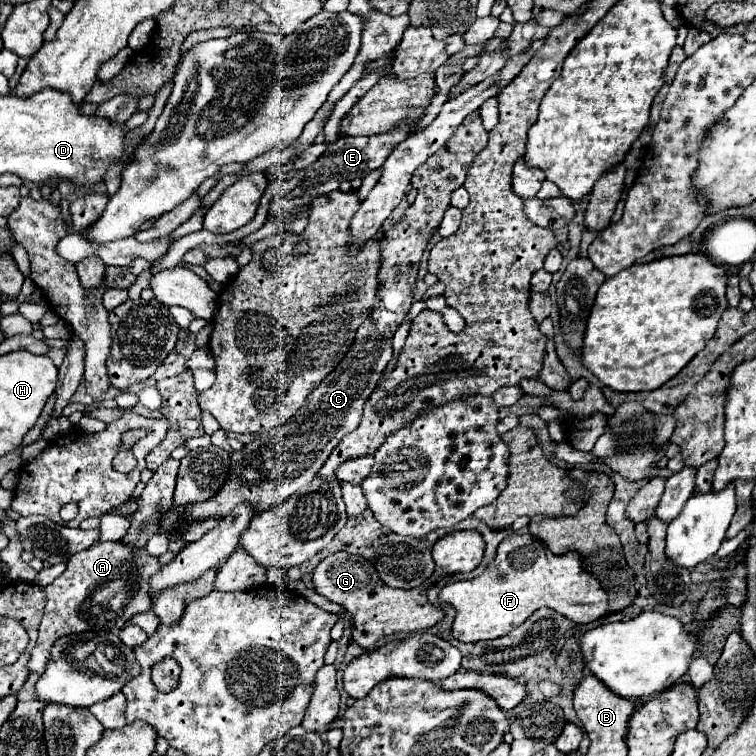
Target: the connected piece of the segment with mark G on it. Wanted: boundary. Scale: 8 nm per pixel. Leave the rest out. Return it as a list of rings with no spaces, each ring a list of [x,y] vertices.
[[[333,553],[313,569],[311,577],[313,577],[313,587],[321,597],[345,607],[345,611],[351,617],[353,641],[365,649],[377,643],[381,637],[393,633],[413,633],[413,631],[429,629],[443,619],[443,611],[427,603],[425,587],[417,587],[409,591],[387,587],[379,579],[375,567],[361,555]]]

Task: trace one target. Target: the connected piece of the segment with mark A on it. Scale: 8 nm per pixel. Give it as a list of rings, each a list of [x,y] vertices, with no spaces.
[[[117,541],[97,543],[87,551],[71,555],[67,569],[45,587],[47,605],[43,621],[39,625],[37,645],[33,649],[33,659],[29,661],[31,673],[45,671],[49,659],[49,649],[57,637],[83,631],[113,631],[123,629],[125,621],[137,613],[151,609],[149,601],[149,577],[159,569],[157,557],[145,553],[145,549],[135,549]]]

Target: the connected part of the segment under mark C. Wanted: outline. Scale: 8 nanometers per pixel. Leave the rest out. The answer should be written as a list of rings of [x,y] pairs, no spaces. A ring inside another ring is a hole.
[[[479,113],[467,115],[455,135],[423,163],[411,185],[417,189],[417,199],[407,209],[405,217],[385,231],[381,241],[381,269],[379,269],[379,289],[375,297],[375,307],[371,317],[363,321],[357,329],[357,337],[337,365],[321,385],[305,399],[305,405],[291,417],[291,423],[279,425],[271,431],[261,433],[251,443],[243,445],[243,449],[231,453],[231,465],[227,483],[223,483],[221,491],[215,493],[207,503],[193,503],[183,509],[187,519],[225,519],[231,515],[233,507],[239,503],[247,503],[255,513],[275,507],[277,503],[291,497],[295,491],[311,483],[327,455],[337,447],[343,435],[353,431],[363,413],[363,403],[379,383],[387,363],[393,359],[391,337],[397,325],[405,319],[411,303],[413,303],[413,285],[419,269],[421,253],[433,233],[439,227],[445,209],[449,207],[449,195],[463,185],[467,167],[473,157],[487,145],[487,131],[481,125]]]

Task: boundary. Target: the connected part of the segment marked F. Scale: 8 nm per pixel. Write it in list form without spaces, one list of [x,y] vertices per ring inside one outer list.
[[[529,533],[511,535],[511,537],[503,539],[501,545],[497,547],[495,559],[487,565],[487,569],[479,577],[445,585],[439,593],[439,599],[443,603],[449,603],[455,607],[457,615],[455,615],[451,633],[457,641],[463,641],[463,643],[475,643],[481,639],[503,637],[509,631],[513,631],[517,625],[521,625],[533,611],[537,611],[541,607],[551,607],[557,613],[565,615],[567,619],[573,619],[575,623],[591,623],[591,621],[607,615],[607,593],[603,591],[603,587],[599,585],[599,581],[593,575],[583,571],[583,567],[579,563],[579,553],[569,551],[565,555],[555,555],[537,537],[533,537]]]

